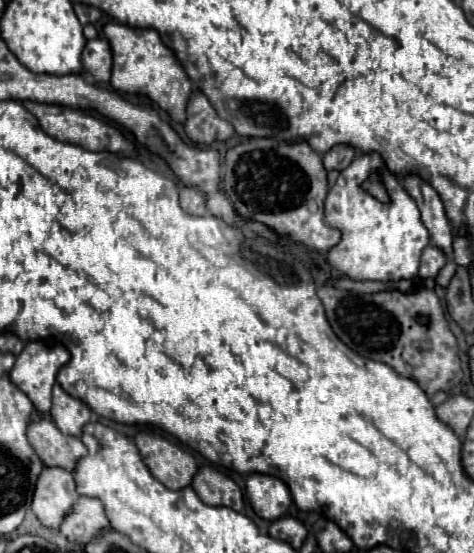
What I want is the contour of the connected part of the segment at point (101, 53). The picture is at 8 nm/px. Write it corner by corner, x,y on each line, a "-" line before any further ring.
106,38
88,40
86,50
82,52
82,64
96,82
108,82
112,74
112,50

